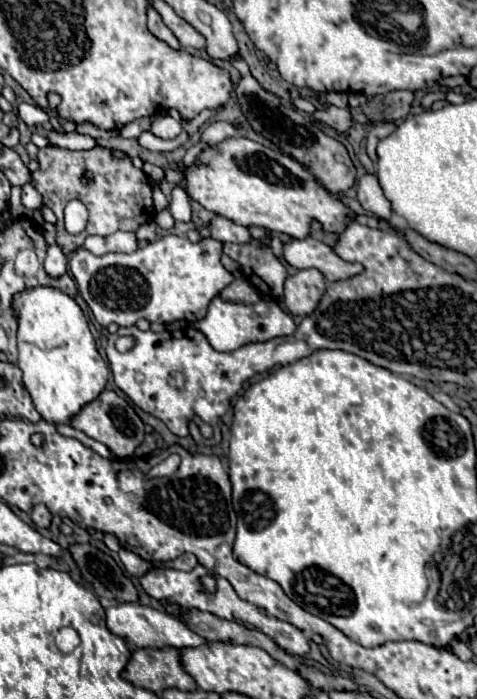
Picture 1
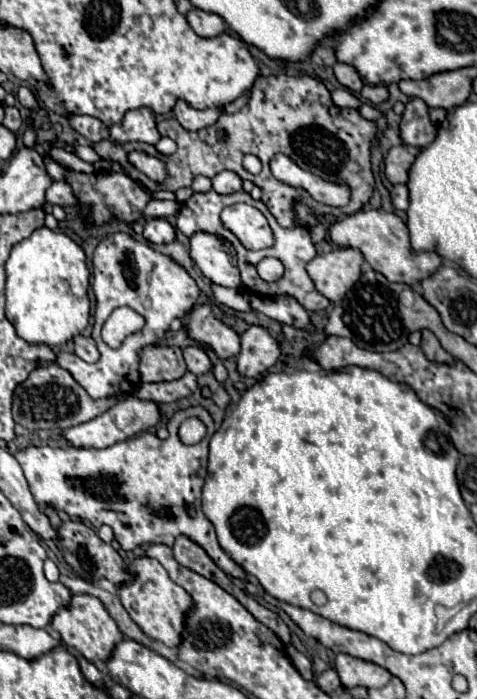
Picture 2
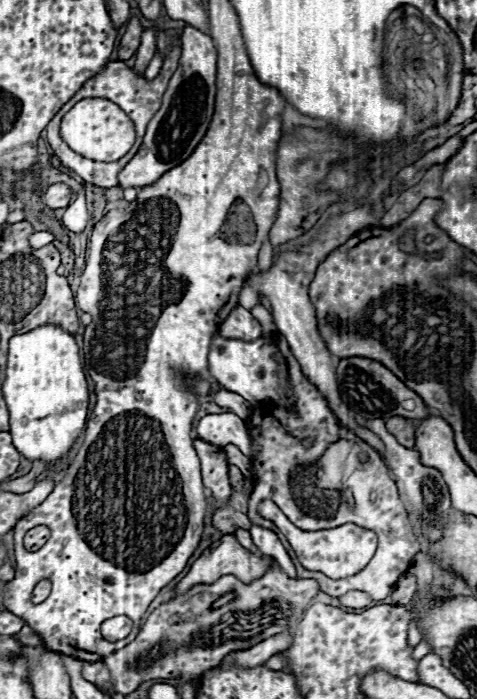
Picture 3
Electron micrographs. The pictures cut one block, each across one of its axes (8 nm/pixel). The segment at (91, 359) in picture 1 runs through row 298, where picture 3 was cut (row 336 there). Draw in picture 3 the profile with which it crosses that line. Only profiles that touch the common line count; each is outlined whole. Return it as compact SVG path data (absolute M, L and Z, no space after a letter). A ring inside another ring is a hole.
M44 324L34 328L32 332L12 336L2 392L10 410L12 442L18 448L18 452L24 454L28 460L40 458L40 460L46 460L48 464L66 456L66 452L72 448L74 440L80 436L86 424L88 400L90 400L88 382L86 382L86 374L80 362L80 350L74 336L58 324Z

